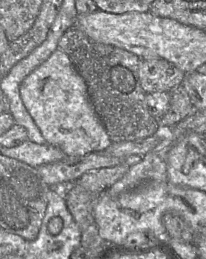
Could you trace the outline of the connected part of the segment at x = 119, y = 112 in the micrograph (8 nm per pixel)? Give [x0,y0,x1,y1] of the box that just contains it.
[58,24,165,142]

